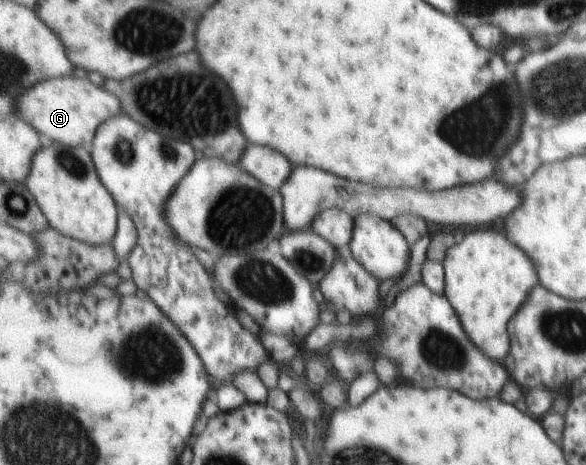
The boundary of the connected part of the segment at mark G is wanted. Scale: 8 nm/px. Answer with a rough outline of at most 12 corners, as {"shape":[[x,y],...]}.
{"shape":[[70,74],[18,97],[45,142],[90,152],[123,114],[117,96]]}

